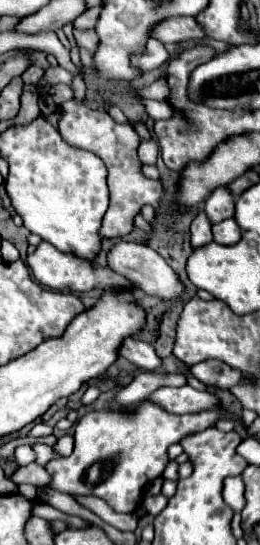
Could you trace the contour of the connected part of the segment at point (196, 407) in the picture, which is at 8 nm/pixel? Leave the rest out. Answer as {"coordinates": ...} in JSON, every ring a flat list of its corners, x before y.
{"coordinates":[[180,386,180,388,158,388,152,396,152,402,158,402,162,408,174,412,174,414,192,414,192,412,202,412,206,408,216,408,220,402,214,394,210,392,200,392,194,390,192,386]]}

